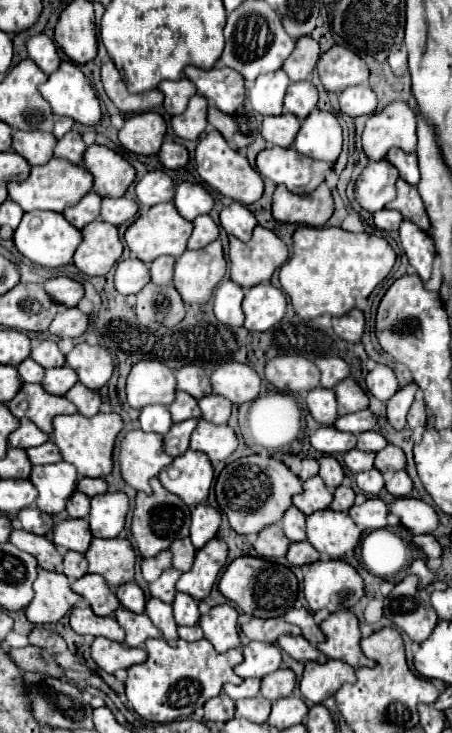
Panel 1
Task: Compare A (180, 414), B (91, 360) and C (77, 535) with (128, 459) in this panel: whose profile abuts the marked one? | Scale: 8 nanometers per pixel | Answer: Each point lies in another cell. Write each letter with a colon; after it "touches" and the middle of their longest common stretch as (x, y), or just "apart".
A: apart
B: apart
C: apart

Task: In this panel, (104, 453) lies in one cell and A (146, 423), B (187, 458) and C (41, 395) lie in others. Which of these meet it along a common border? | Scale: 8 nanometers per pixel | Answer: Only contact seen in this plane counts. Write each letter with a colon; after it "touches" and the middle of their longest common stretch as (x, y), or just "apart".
A: apart
B: apart
C: touches (60, 414)

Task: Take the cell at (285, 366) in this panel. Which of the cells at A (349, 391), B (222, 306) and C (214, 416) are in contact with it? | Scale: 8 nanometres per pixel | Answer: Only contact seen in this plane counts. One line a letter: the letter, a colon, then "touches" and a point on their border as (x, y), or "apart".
A: apart
B: apart
C: apart

